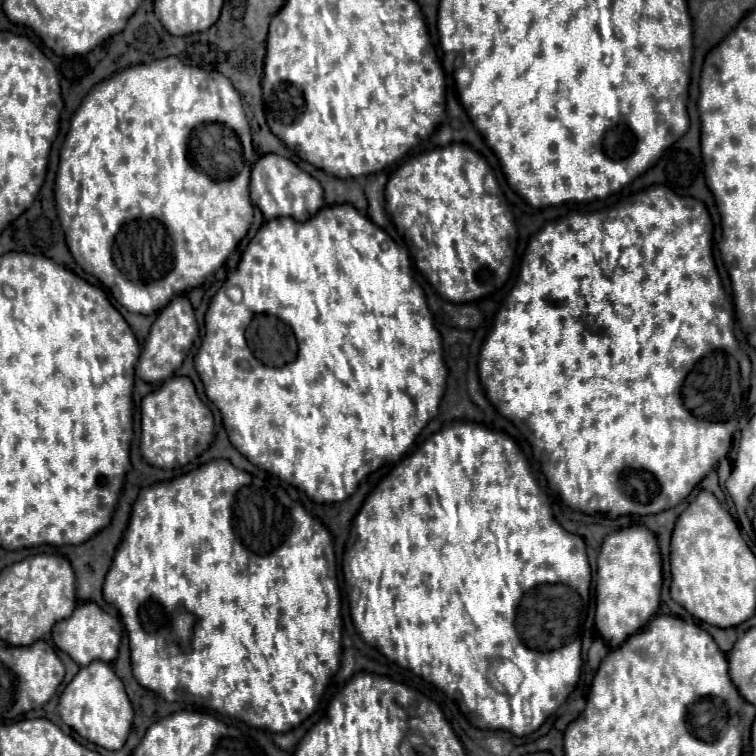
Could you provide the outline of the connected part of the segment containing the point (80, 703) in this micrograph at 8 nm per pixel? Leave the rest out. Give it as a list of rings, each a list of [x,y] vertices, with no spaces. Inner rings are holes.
[[[92,662],[78,670],[78,674],[60,694],[58,714],[62,722],[84,740],[98,744],[106,750],[120,750],[124,746],[134,718],[134,710],[126,696],[124,684],[106,662]]]

